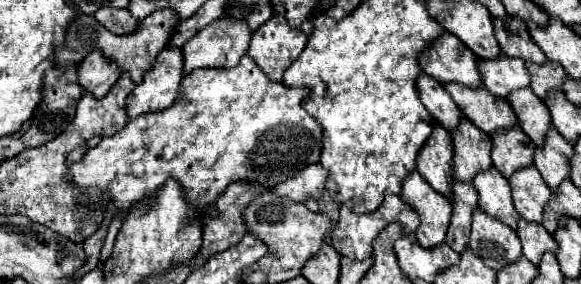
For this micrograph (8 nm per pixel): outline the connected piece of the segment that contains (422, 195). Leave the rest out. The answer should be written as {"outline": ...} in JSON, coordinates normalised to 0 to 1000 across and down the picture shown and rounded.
{"outline":[[[707,606],[694,641],[690,697],[707,711],[725,761],[725,796],[718,810],[718,845],[728,873],[742,880],[766,852],[769,796],[776,775],[776,711],[745,669],[721,606]]]}

